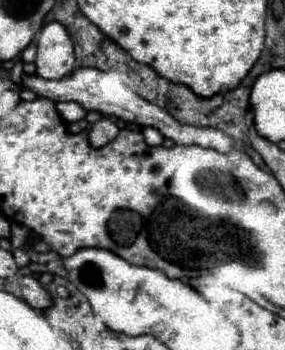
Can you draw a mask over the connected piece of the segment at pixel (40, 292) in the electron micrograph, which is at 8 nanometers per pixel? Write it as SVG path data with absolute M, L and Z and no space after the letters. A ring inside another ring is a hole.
M26 275L20 279L20 291L22 291L22 297L28 305L32 305L34 309L38 311L44 311L46 307L50 307L50 295L46 293L44 287L40 287L40 281L32 275Z

